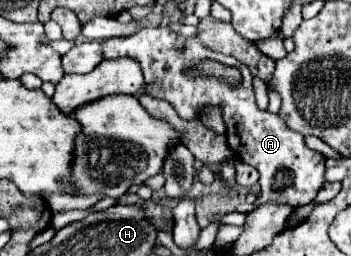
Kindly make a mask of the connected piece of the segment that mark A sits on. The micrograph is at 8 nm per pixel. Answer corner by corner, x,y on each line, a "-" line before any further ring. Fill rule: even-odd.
165,27
143,29
129,37
107,39
103,41
103,59
117,59
117,57
131,57
141,65
145,77
145,91
157,99
169,101
179,117
183,119
197,119
197,109
203,103
219,105
223,109
223,119
227,125
227,141
235,155
239,155
245,163
253,165
261,179
261,193
254,202
255,207
275,203
275,205
291,205
294,209
311,203
324,185
326,158
319,152
309,149
303,141
303,135
291,131
279,115
269,111
261,111
255,105
253,85
251,85
251,71
239,63
235,57
215,53
203,47
195,37
187,41
185,51
177,51
173,47
177,35
-
201,61
217,61
221,65
229,65
241,71
241,81
237,85
227,83
213,75
199,75
189,77
185,71

